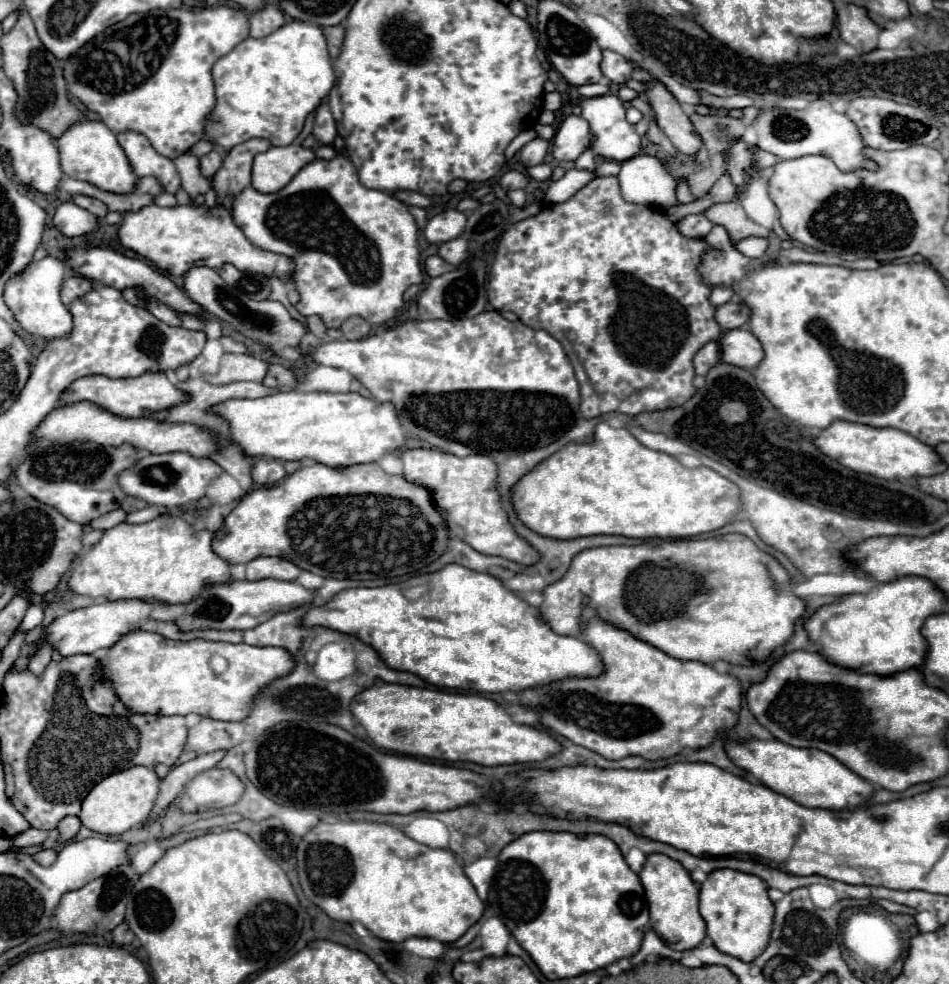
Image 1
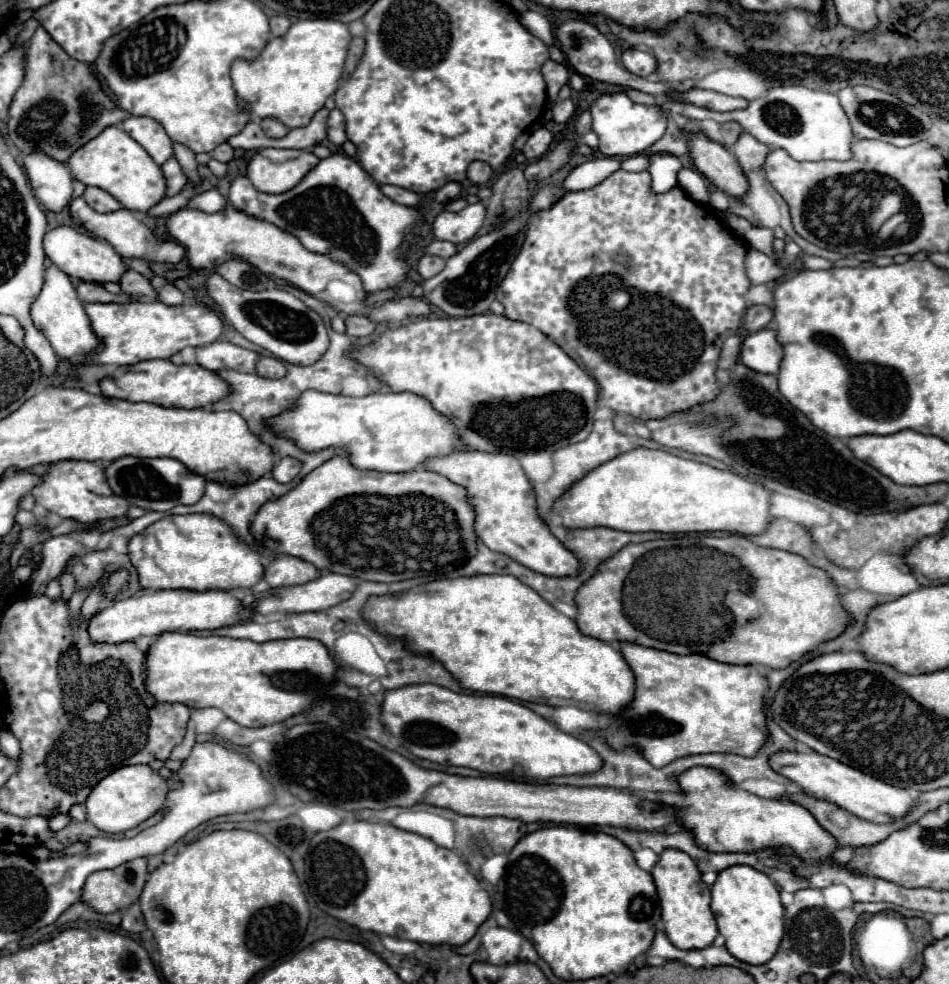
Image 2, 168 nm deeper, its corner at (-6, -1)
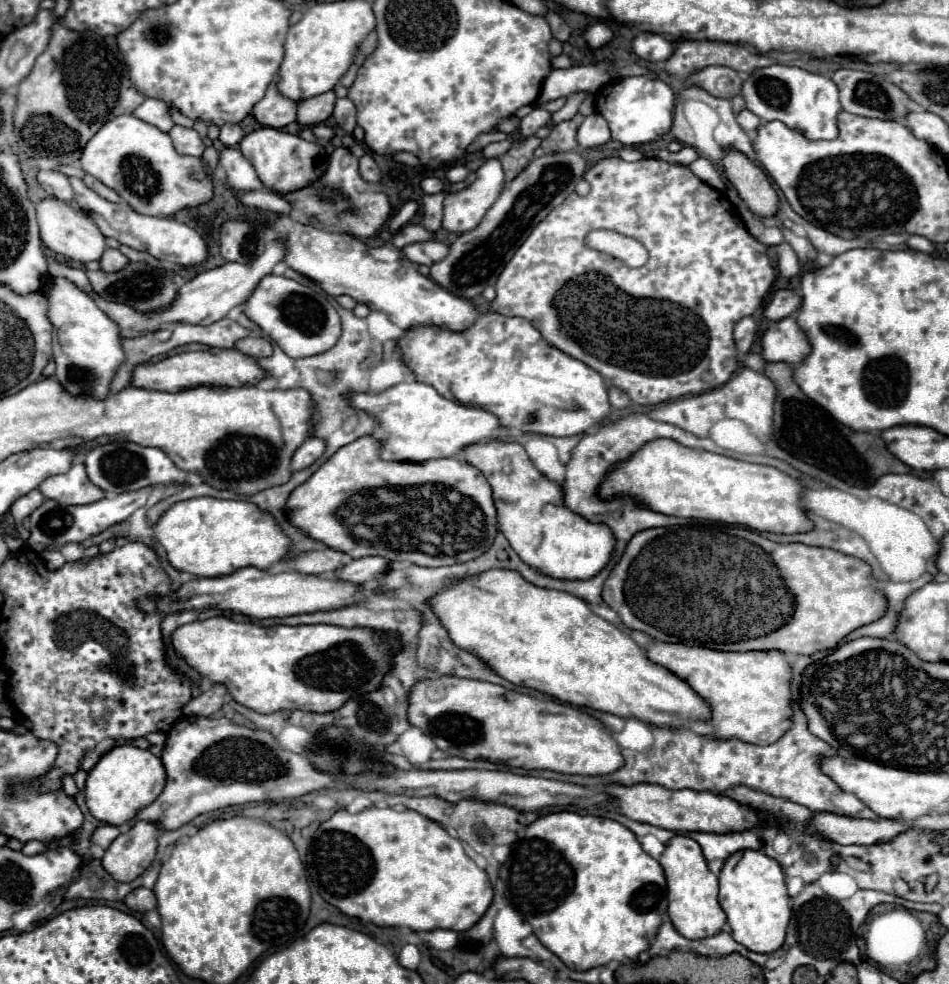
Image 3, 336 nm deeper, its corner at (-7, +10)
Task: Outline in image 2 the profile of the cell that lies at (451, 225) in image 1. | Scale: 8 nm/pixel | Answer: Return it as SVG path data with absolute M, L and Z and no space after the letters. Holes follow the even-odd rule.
M482 202L468 204L460 212L442 212L436 216L432 232L438 240L448 240L454 244L468 242L476 236L484 222L486 208Z

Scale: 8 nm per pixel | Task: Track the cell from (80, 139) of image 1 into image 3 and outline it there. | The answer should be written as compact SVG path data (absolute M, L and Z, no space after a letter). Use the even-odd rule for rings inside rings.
M119 115L107 121L85 145L79 165L85 173L117 191L117 195L141 215L173 217L177 211L205 205L213 199L213 173L203 157L179 155L169 133L135 115Z

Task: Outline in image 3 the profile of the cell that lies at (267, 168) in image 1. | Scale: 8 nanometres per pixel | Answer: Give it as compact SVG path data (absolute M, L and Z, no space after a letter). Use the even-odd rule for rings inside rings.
M261 127L257 131L251 131L243 137L239 143L239 149L243 157L255 167L261 183L273 191L273 193L293 193L303 187L309 187L313 181L321 179L321 175L327 169L331 147L325 147L319 141L305 141L299 135L273 129L273 127Z

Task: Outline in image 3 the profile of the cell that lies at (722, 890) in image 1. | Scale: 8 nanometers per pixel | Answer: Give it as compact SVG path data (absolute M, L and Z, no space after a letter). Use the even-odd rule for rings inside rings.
M737 851L725 861L719 875L719 887L719 903L727 913L733 939L755 953L777 951L785 941L791 919L791 897L787 895L785 873L781 865L761 851Z

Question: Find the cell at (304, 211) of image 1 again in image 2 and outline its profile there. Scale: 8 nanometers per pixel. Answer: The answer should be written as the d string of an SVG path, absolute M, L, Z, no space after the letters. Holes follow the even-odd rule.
M332 154L324 160L320 160L304 176L304 180L298 186L294 186L292 190L282 192L282 194L258 192L246 176L240 176L230 184L228 200L236 210L240 210L240 212L244 212L252 218L260 218L264 222L276 224L280 230L296 236L306 250L316 252L316 254L326 254L334 262L340 262L346 268L350 268L352 272L356 272L362 280L366 294L374 294L374 292L380 292L380 290L386 290L386 288L398 290L408 278L410 266L404 258L398 256L398 248L404 242L404 236L408 234L408 230L420 220L420 214L414 208L396 204L390 198L386 198L382 194L380 186L350 156Z

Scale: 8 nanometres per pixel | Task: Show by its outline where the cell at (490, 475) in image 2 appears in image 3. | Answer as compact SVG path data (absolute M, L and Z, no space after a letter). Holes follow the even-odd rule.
M489 441L485 445L471 445L461 455L467 463L477 465L481 473L485 473L487 481L493 487L493 497L497 505L497 519L501 533L509 539L515 553L537 573L555 577L555 579L589 579L595 577L611 559L615 549L615 537L605 523L591 523L581 515L573 513L563 503L563 485L547 479L543 473L535 469L527 451L519 443L505 441Z

